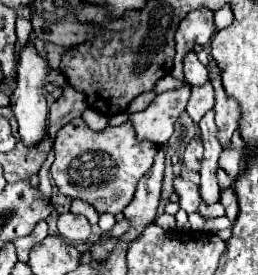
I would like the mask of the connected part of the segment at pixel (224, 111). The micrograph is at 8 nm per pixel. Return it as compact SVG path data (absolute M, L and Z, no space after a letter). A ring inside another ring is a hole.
M214 77L212 87L216 91L216 105L214 105L214 117L216 117L216 125L218 125L218 141L226 143L230 141L232 133L238 129L238 121L242 117L240 113L240 105L236 103L234 97L226 95L222 81L218 77Z

